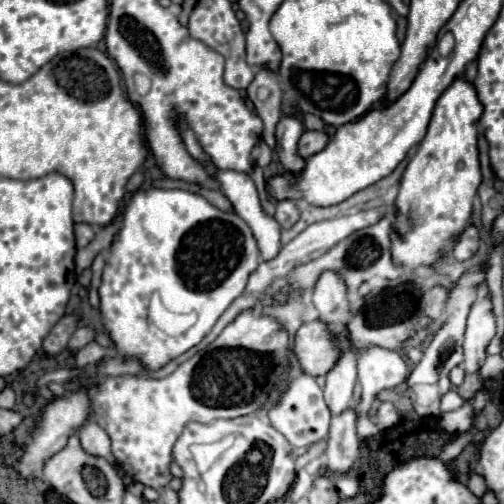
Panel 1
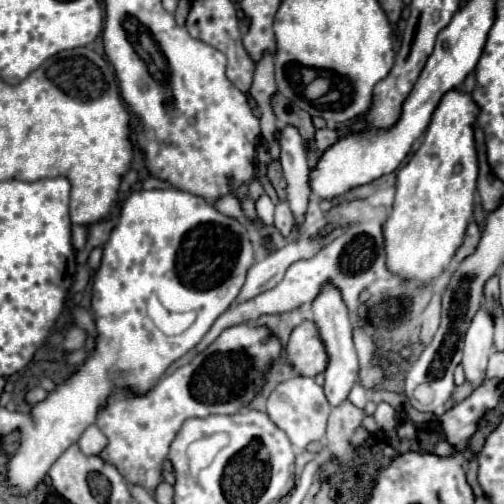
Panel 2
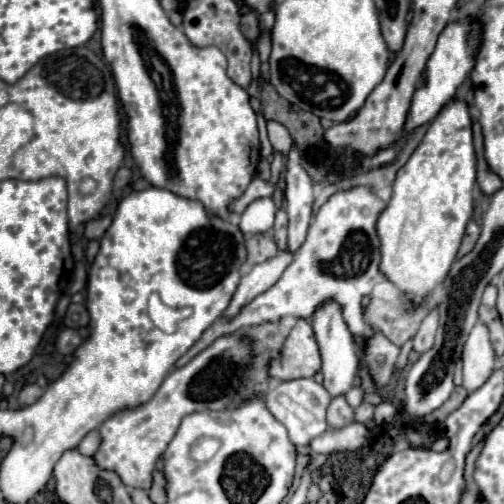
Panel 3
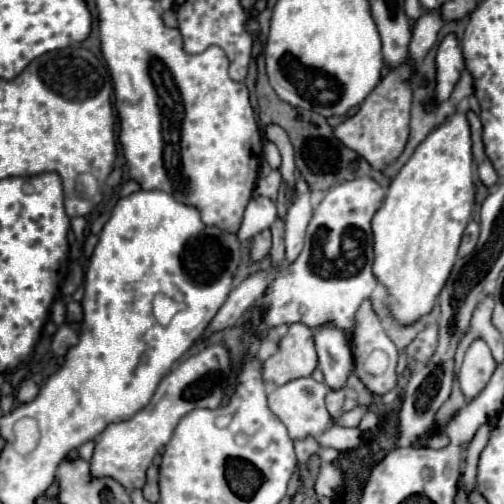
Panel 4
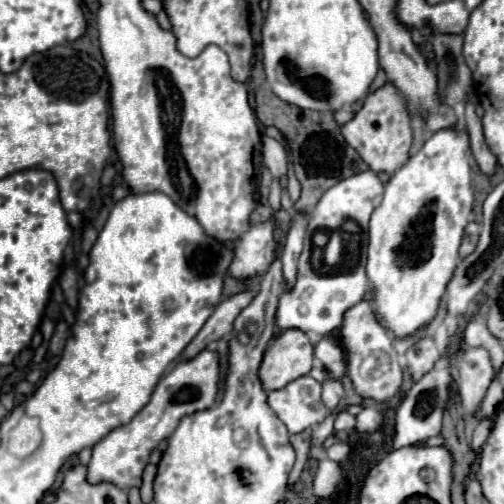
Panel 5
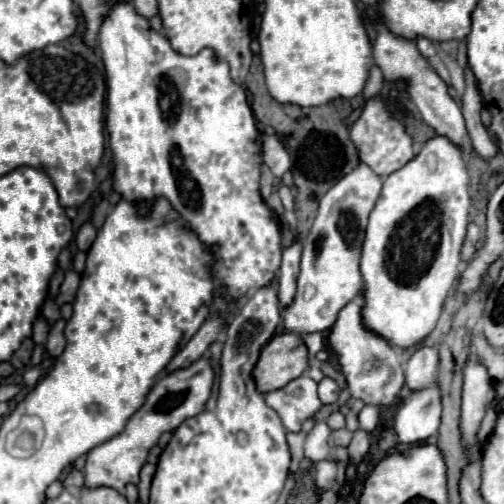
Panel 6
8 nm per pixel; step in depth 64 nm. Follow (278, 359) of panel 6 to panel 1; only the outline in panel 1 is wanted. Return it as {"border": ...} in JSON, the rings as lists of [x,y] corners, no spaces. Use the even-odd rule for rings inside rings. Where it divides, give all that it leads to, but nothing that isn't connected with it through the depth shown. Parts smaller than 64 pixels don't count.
{"border":[[[322,320],[300,326],[300,330],[296,332],[294,354],[298,356],[304,372],[310,376],[328,374],[340,358],[336,338],[330,332],[328,324]]]}

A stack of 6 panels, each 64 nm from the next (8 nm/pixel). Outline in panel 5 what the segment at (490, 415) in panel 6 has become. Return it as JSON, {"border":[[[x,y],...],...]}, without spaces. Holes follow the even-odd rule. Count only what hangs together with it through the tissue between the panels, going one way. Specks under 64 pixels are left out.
{"border":[[[482,420],[482,422],[478,422],[478,426],[476,426],[474,432],[472,432],[472,440],[470,440],[470,448],[472,448],[474,452],[480,452],[480,450],[482,450],[482,446],[484,446],[490,430],[492,430],[492,420]]]}

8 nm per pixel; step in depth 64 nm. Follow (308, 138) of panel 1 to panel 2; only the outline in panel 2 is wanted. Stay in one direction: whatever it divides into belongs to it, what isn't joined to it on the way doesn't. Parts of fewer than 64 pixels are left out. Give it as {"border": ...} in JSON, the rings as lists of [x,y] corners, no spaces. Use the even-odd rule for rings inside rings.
{"border":[[[324,128],[324,130],[316,130],[316,136],[312,142],[306,144],[306,148],[314,148],[314,150],[326,150],[328,146],[332,146],[338,138],[340,138],[340,130],[332,130],[332,128]]]}

